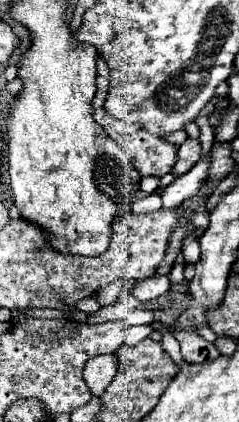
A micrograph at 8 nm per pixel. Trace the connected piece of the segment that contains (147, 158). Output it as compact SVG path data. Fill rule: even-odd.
M98 58L98 60L96 60L96 96L94 96L94 100L92 100L94 120L108 132L108 136L110 136L112 140L116 140L116 142L122 146L122 150L126 150L126 152L134 158L134 164L136 164L136 168L138 168L138 172L140 172L142 176L160 176L160 178L162 178L164 174L168 174L168 172L174 168L178 148L176 148L174 144L170 144L168 140L146 132L146 130L144 130L142 126L138 126L138 124L126 124L126 122L120 122L118 118L114 118L114 116L108 116L106 110L102 108L102 106L104 106L104 100L106 100L106 92L108 92L108 80L110 80L110 70L106 68L106 62Z

